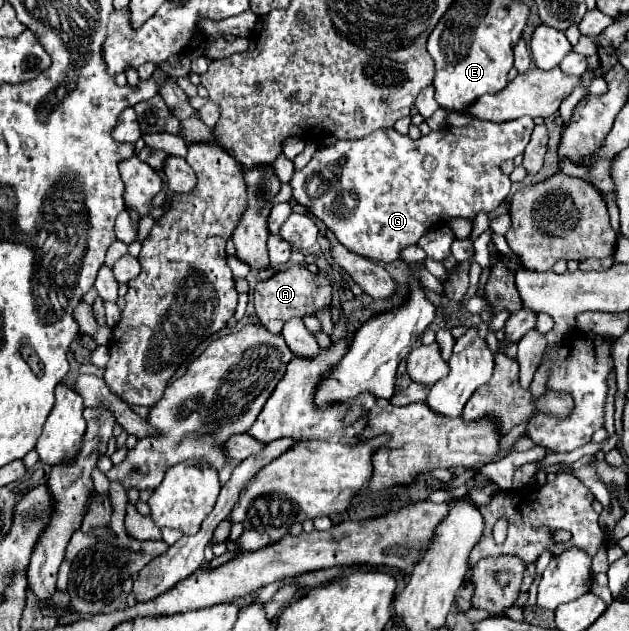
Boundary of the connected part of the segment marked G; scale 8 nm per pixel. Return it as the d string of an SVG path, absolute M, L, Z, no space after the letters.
M517 118L503 124L489 120L473 120L463 128L449 126L441 132L431 132L413 140L389 130L375 130L365 138L357 140L337 140L331 146L319 148L311 162L293 174L293 198L305 204L313 214L329 226L337 240L349 250L371 258L375 262L393 262L405 246L417 244L425 230L451 218L473 220L477 212L495 210L509 194L511 180L501 172L501 162L523 154L533 132L531 118Z

